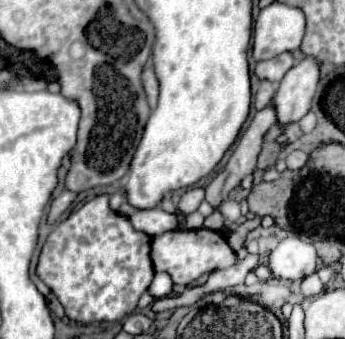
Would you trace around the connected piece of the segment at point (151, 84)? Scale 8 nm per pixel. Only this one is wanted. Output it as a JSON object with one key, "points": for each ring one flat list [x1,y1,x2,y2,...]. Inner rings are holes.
{"points":[[145,68,143,74,141,74,141,80,143,80,143,90,147,94,147,102,149,102,151,110,153,110,157,106,157,96,159,96,159,82,155,78,153,68]]}

